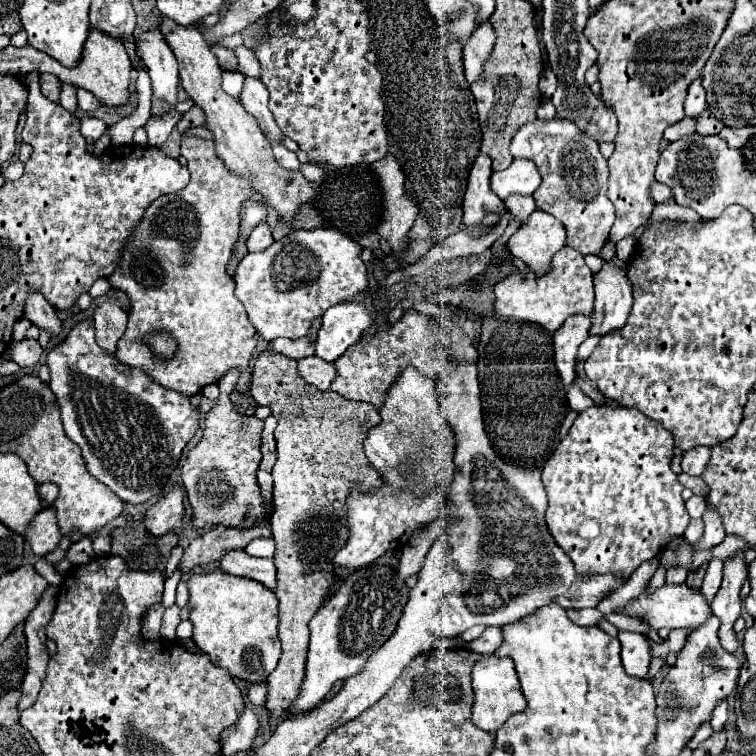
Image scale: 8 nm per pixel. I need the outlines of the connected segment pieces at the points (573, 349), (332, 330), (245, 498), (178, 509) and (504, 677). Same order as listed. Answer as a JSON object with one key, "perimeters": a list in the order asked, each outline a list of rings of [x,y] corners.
{"perimeters":[[[[573,315],[555,333],[555,365],[565,385],[571,385],[575,379],[577,349],[589,337],[589,329],[591,329],[589,317]]],[[[361,301],[339,303],[327,309],[317,333],[315,355],[327,362],[334,362],[351,345],[355,345],[371,325],[375,325],[375,315],[377,309]]],[[[233,369],[218,384],[219,399],[217,405],[205,415],[203,437],[187,453],[185,465],[181,467],[181,479],[191,503],[195,529],[207,529],[217,523],[243,529],[255,525],[255,521],[265,515],[261,507],[261,489],[257,483],[263,421],[241,415],[231,403],[230,395],[239,376],[240,372]]],[[[175,485],[165,497],[161,497],[151,509],[145,513],[145,527],[151,535],[163,537],[171,531],[183,529],[185,523],[185,489]]],[[[481,655],[473,667],[473,691],[475,691],[475,705],[473,705],[473,723],[487,731],[495,733],[511,715],[523,713],[527,709],[521,683],[515,671],[515,663],[509,657],[497,655]]]]}

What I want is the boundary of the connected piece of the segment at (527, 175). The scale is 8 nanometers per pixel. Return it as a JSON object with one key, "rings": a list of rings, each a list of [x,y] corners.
{"rings":[[[515,159],[509,169],[491,175],[491,191],[503,201],[511,195],[533,195],[539,185],[541,175],[535,163],[529,163],[527,159]]]}

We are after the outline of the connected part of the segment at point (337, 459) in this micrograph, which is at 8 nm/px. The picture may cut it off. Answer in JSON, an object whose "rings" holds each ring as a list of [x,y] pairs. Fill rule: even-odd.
{"rings":[[[263,351],[255,359],[249,387],[253,401],[269,407],[277,419],[277,463],[273,467],[275,511],[271,515],[271,527],[277,567],[277,587],[273,593],[279,599],[279,639],[283,653],[279,665],[267,677],[269,697],[265,707],[271,717],[287,713],[303,681],[309,621],[333,583],[335,551],[347,541],[347,527],[339,523],[347,497],[347,479],[363,483],[367,491],[381,483],[377,469],[371,467],[363,451],[363,439],[379,423],[379,411],[371,403],[351,401],[331,389],[319,391],[303,383],[295,373],[295,365],[297,361],[291,357]]]}

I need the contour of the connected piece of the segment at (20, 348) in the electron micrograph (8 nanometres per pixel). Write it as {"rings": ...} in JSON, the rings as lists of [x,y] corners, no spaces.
{"rings":[[[23,339],[19,343],[9,345],[9,355],[19,367],[31,367],[41,361],[41,345],[37,339]]]}

